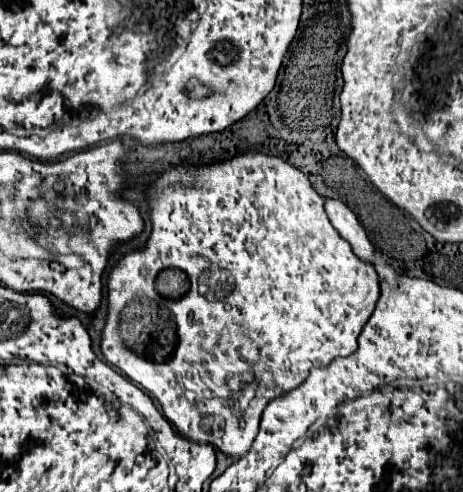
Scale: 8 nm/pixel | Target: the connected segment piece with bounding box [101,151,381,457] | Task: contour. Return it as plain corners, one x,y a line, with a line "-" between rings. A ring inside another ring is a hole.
247,151
247,153
239,153
231,159
215,161
209,165
173,165
145,189
145,201
149,205
147,213
149,213
153,229
143,247
123,253
119,257
119,261
115,263
115,267
109,271
107,317
105,317
105,327
101,333
101,353
107,359
107,363
121,369
129,381
139,385
143,391
147,391
151,397
155,397
161,403
165,417
169,419
169,423
175,425
175,429
185,439
195,441
195,443
213,445
229,457
243,457
249,453
251,443
257,435
257,425
253,425
253,417
261,417
263,407
269,401
299,387
313,367
325,367
335,357
347,357
357,351
357,347
359,347
357,337
359,337
363,325
367,323
367,319
371,317
375,303
379,299
379,293
381,293
377,271
371,263
357,259
353,253
353,247
337,233
337,229
333,229
333,225
329,223
327,213
323,209
323,197
313,189
309,177
305,173
301,173
301,169
297,169
295,165
289,165
289,161
275,157
275,155
-
163,269
179,269
179,271
187,273
189,289
183,295
179,295
177,299
165,297
163,293
159,293
159,289
155,285
155,281
-
241,339
243,339
243,343
251,343
251,347
259,349
259,355
255,357
257,361
251,357
251,373
253,373
253,379
257,381
257,391
255,391
253,403
249,403
249,415
245,417
243,425
237,417
231,415
231,409
227,407
227,399
215,397
215,389
211,387
215,375
207,367
207,347
211,347
211,351
213,351
213,343
241,343

